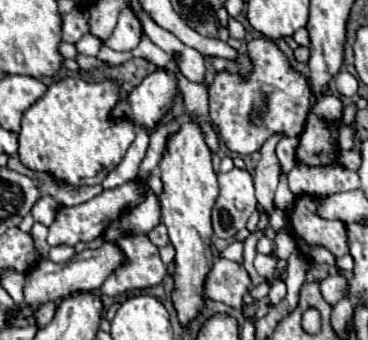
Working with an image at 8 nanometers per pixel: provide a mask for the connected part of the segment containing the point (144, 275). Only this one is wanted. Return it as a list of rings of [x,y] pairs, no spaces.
[[[123,236],[117,240],[121,250],[127,254],[127,264],[117,268],[105,284],[99,288],[101,294],[117,296],[127,290],[141,290],[157,286],[167,274],[165,264],[159,258],[159,250],[147,236]]]

